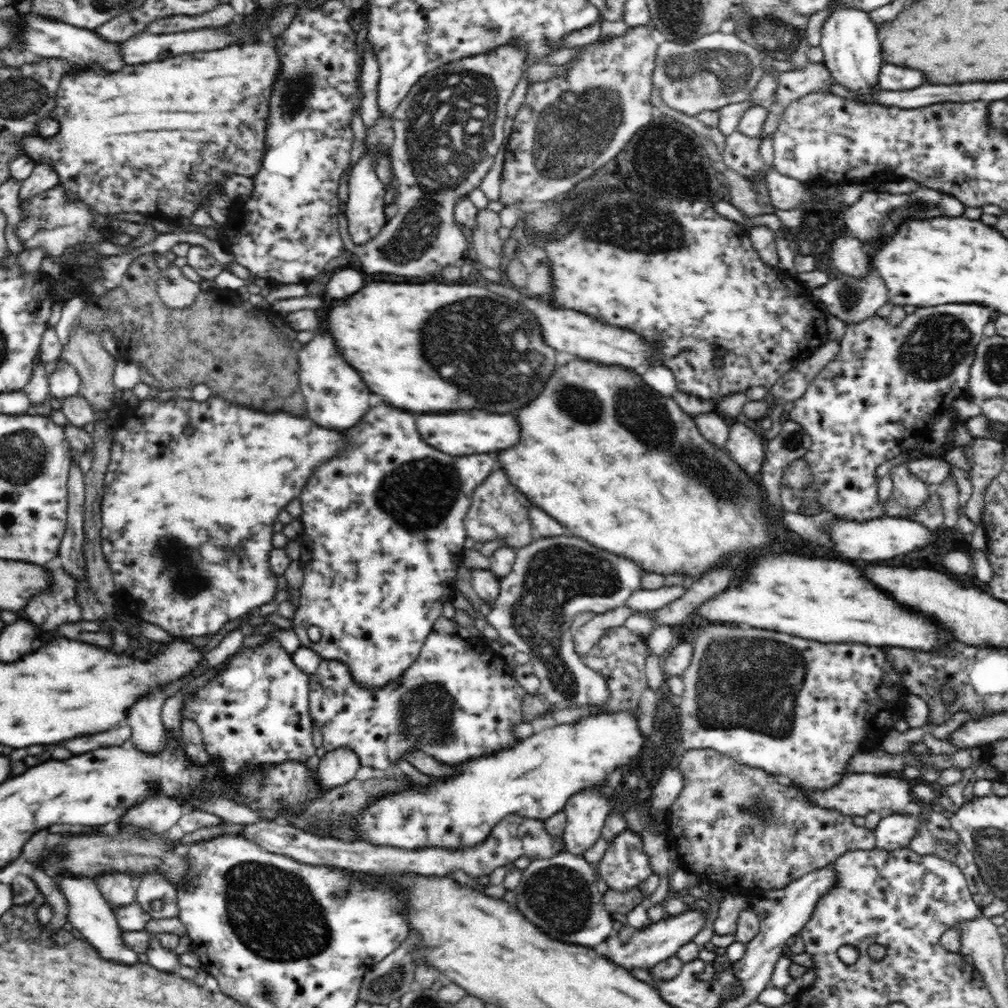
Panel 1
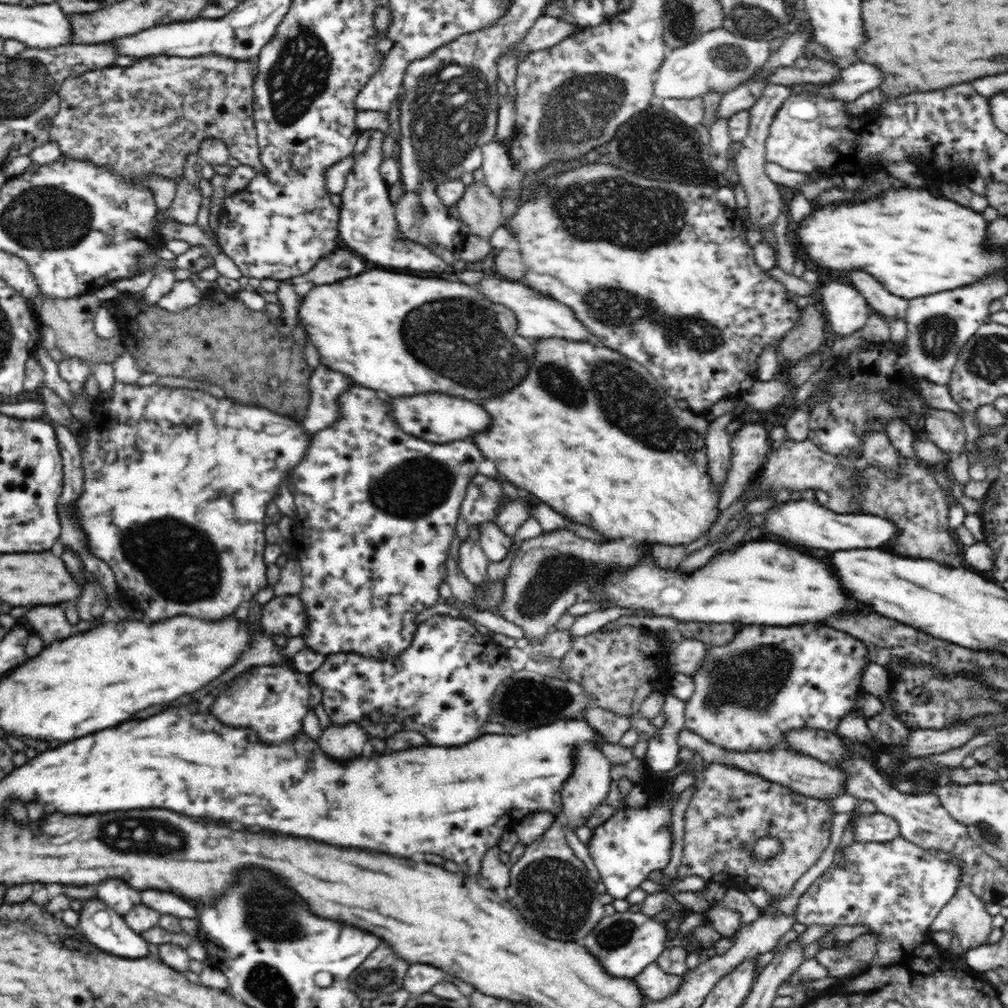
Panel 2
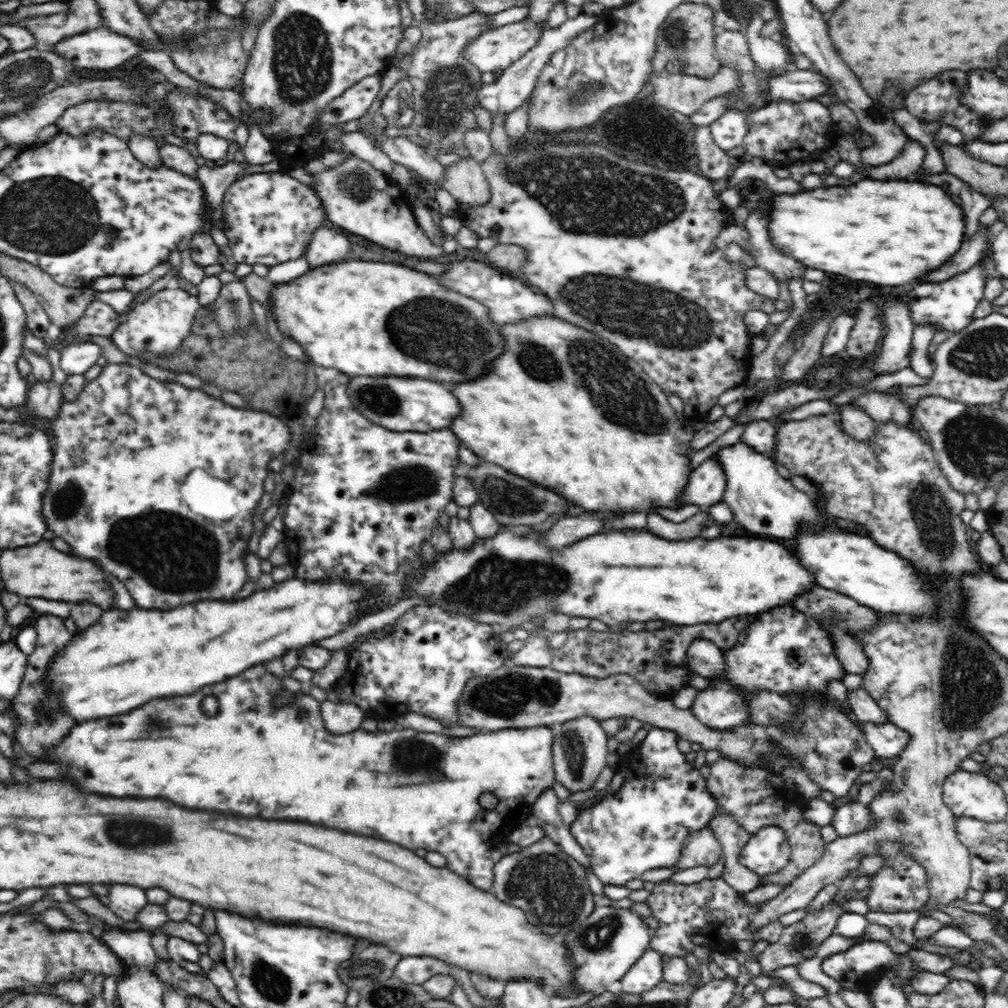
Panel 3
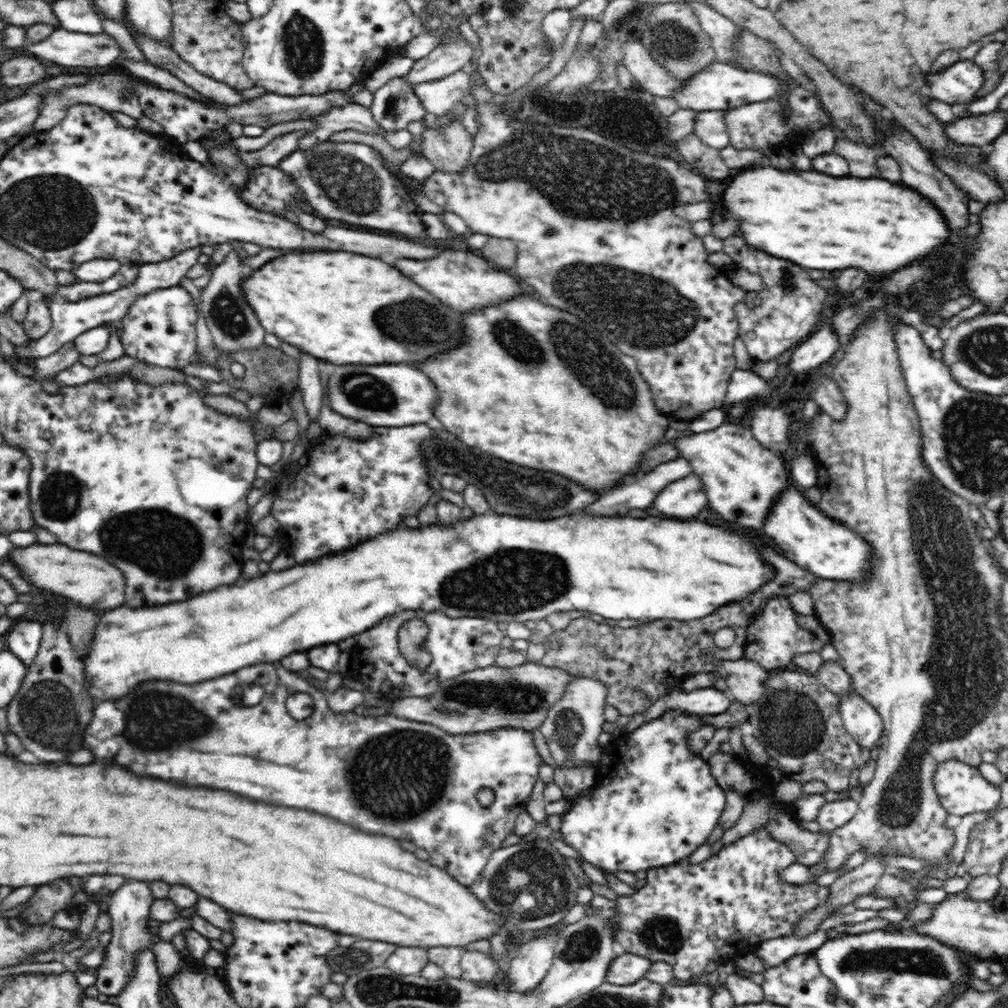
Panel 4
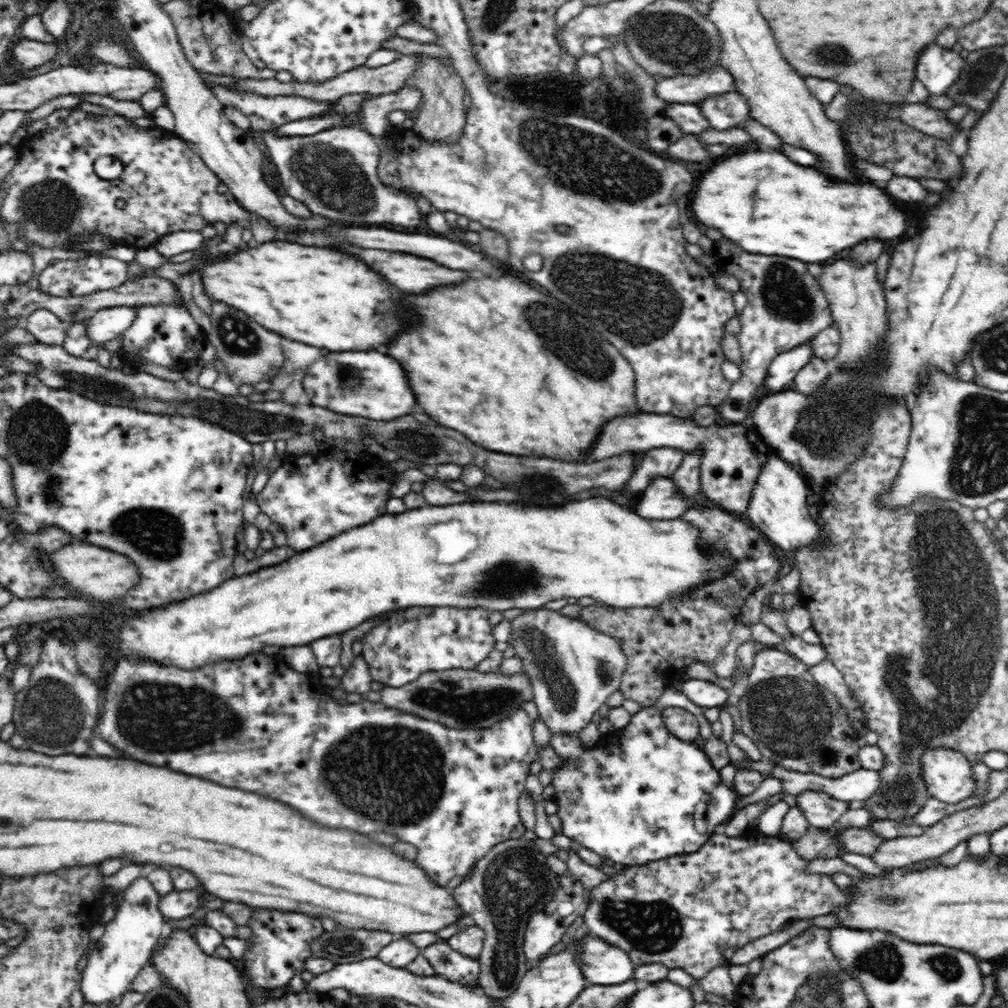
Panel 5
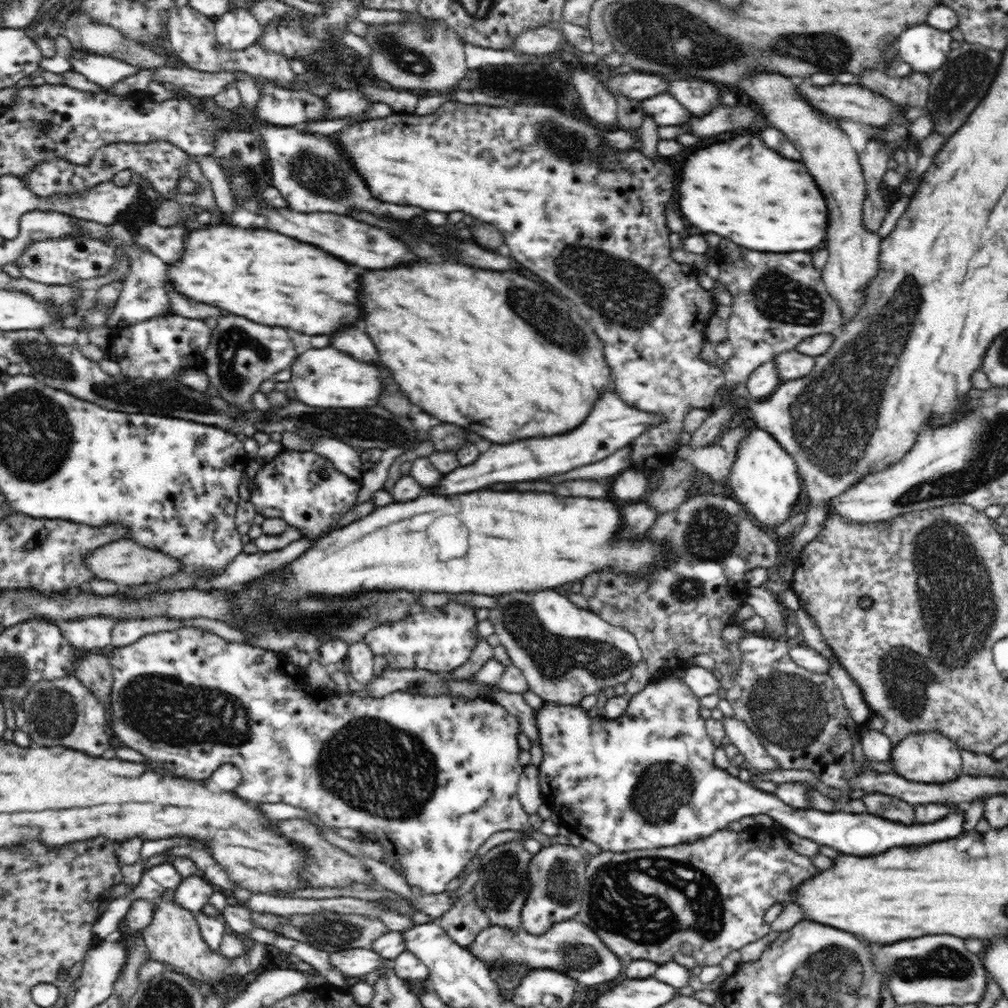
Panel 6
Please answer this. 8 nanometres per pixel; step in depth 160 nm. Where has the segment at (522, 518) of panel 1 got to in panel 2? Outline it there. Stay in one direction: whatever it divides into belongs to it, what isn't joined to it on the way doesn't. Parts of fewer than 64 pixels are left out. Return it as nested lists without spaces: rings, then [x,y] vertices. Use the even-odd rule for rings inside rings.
[[[478,473],[466,488],[464,500],[462,500],[460,515],[467,526],[480,526],[485,523],[495,523],[501,512],[500,500],[504,500],[502,485],[498,478],[488,477]]]

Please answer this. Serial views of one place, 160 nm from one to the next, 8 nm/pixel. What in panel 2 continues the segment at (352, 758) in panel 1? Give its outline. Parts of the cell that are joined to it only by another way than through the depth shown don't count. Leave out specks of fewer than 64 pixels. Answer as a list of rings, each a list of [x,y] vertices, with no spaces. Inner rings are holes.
[[[331,724],[322,731],[318,740],[322,752],[334,760],[348,760],[362,755],[364,744],[368,742],[364,727],[350,724]]]

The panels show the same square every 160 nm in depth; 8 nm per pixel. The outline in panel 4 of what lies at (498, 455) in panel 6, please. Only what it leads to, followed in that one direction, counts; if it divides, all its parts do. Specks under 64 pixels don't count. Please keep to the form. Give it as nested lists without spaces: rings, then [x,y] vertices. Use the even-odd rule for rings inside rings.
[[[724,423],[701,434],[691,432],[690,437],[686,437],[686,431],[678,432],[678,439],[672,439],[671,433],[674,432],[674,429],[666,430],[667,436],[663,439],[663,444],[673,442],[680,456],[690,461],[692,472],[704,483],[709,506],[726,522],[761,530],[775,506],[776,498],[792,481],[787,457],[760,445],[750,428],[732,423]]]

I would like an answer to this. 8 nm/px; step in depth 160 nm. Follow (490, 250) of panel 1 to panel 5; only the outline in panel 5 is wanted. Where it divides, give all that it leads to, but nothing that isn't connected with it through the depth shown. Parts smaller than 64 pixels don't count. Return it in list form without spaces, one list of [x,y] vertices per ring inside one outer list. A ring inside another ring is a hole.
[[[414,54],[418,61],[416,72],[406,80],[406,87],[414,87],[422,91],[424,102],[421,108],[413,115],[415,123],[413,132],[419,134],[424,140],[440,140],[443,142],[456,142],[460,140],[466,124],[467,107],[462,103],[465,91],[462,77],[446,68],[446,63],[440,63],[437,57],[428,57],[426,54]]]

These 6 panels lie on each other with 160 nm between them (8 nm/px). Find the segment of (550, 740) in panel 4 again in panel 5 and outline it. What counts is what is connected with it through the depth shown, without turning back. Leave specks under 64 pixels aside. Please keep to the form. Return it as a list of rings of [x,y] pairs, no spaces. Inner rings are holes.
[[[530,608],[523,615],[510,620],[512,634],[508,644],[516,649],[516,655],[522,659],[521,670],[528,675],[534,691],[534,701],[539,718],[548,727],[551,734],[580,734],[594,718],[594,712],[606,702],[610,694],[619,690],[622,677],[627,670],[628,661],[622,653],[617,638],[594,630],[581,618],[568,618],[559,611],[547,611],[542,608]]]

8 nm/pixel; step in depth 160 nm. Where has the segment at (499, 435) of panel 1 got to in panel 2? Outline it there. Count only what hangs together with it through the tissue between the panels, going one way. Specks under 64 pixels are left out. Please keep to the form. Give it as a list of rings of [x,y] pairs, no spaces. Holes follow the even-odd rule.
[[[428,394],[428,396],[412,396],[412,398],[398,398],[391,406],[391,416],[406,431],[421,440],[434,444],[449,444],[457,441],[474,439],[476,432],[484,432],[492,426],[490,414],[474,402],[452,398],[444,394]]]

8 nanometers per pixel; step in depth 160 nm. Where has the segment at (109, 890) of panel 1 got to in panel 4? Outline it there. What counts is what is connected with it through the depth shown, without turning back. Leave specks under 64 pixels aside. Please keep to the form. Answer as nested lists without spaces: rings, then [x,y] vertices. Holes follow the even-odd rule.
[[[128,882],[112,893],[108,901],[108,914],[112,919],[112,929],[110,930],[112,936],[107,946],[107,952],[104,952],[103,963],[93,971],[96,976],[94,985],[101,994],[118,997],[133,973],[136,953],[141,953],[141,950],[150,949],[153,946],[150,937],[156,932],[156,926],[151,923],[150,909],[155,899],[150,884]]]

